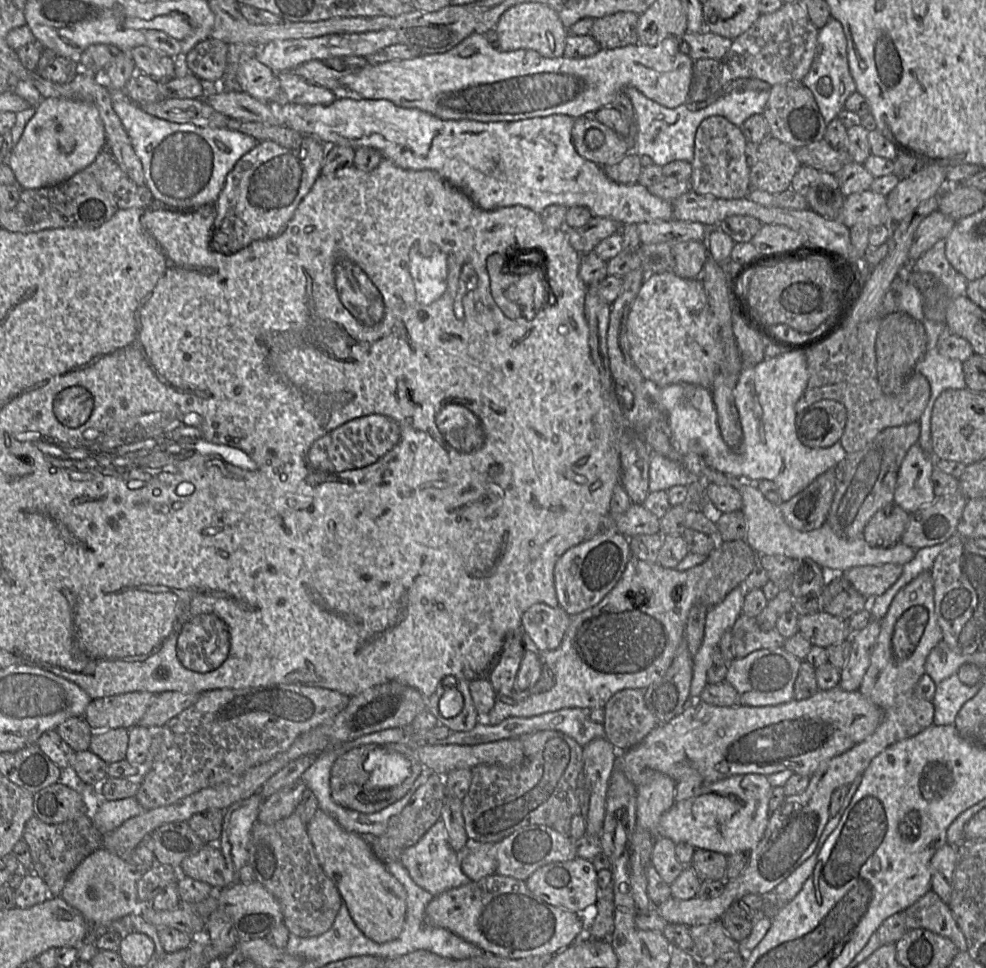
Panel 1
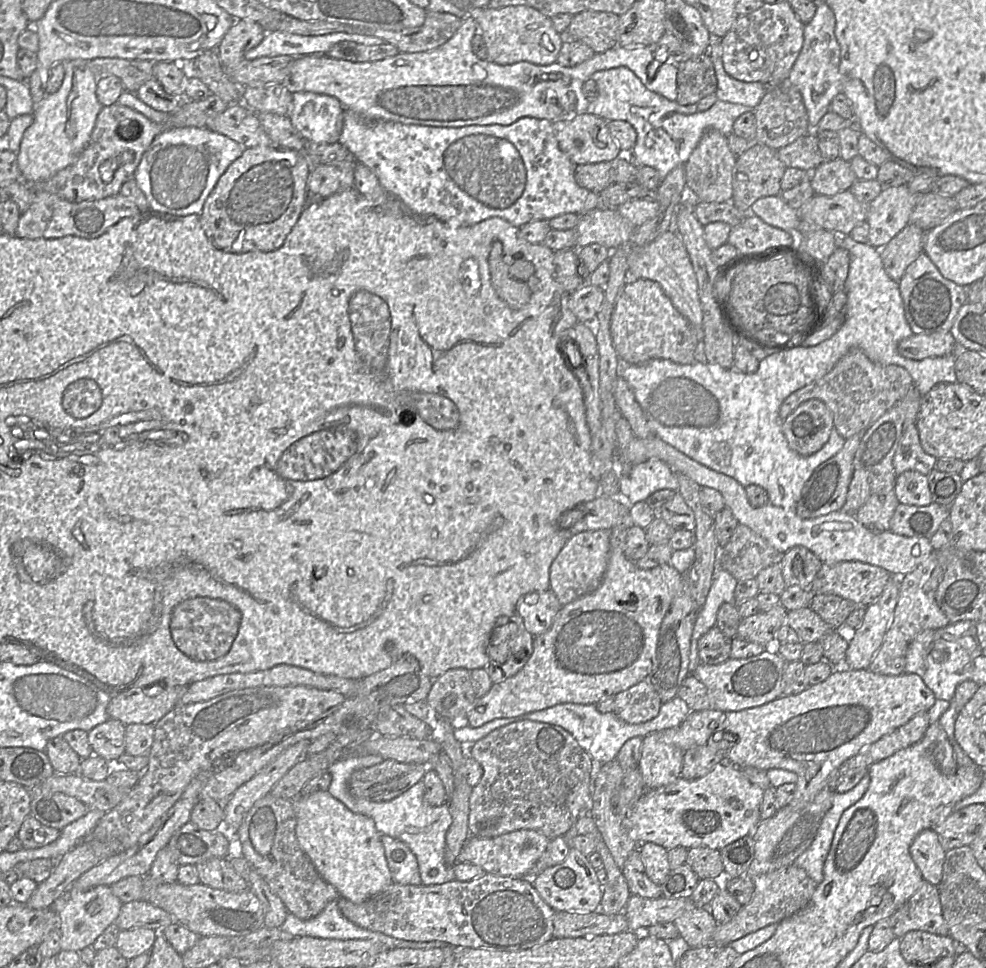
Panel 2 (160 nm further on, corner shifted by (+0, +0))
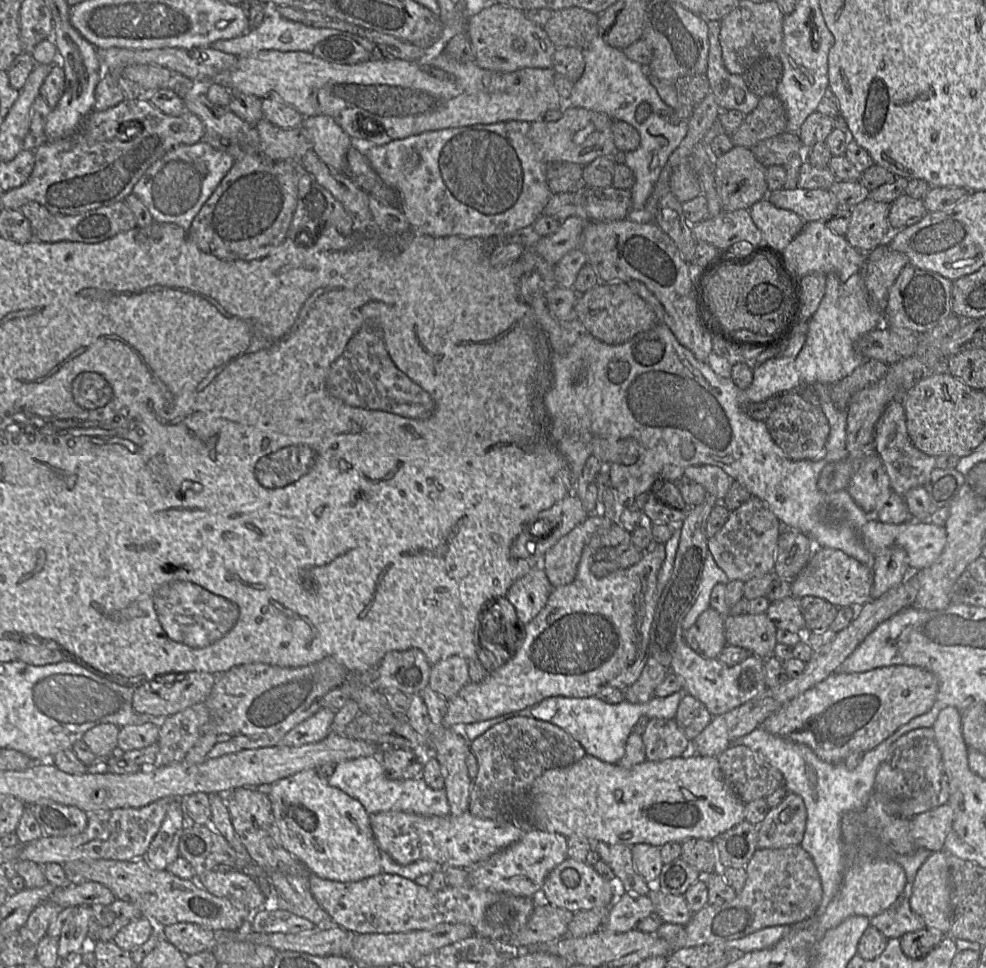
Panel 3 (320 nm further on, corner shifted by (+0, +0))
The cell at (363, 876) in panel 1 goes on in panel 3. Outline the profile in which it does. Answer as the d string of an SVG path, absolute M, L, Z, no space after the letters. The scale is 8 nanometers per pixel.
M308 769L271 784L268 797L283 847L322 879L356 882L382 873L380 849L372 832L369 814L357 799L330 786L327 780L321 779L315 769Z

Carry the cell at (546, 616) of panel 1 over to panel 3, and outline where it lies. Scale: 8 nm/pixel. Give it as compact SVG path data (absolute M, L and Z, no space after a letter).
M536 565L513 583L506 597L515 607L520 622L526 625L545 606L552 589L542 565Z

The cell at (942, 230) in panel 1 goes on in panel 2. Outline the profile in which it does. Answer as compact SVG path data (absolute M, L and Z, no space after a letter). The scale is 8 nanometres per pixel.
M908 224L880 250L887 275L899 282L907 267L923 252L925 232L918 226Z

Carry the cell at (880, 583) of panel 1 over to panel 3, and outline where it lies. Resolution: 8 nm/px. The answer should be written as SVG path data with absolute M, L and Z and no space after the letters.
M816 548L804 569L791 581L792 597L815 596L837 607L861 607L871 599L871 567L834 548Z

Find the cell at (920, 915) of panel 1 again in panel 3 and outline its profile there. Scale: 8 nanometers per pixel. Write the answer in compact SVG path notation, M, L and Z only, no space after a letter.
M915 877L911 882L906 882L906 885L897 898L897 900L882 913L870 918L870 926L877 928L887 939L900 938L908 932L915 932L926 928L925 922L921 916L912 911L910 907L910 898L912 895L913 883Z

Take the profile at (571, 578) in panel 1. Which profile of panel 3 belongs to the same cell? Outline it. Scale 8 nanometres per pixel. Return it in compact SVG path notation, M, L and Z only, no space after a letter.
M591 514L563 536L543 557L542 567L553 587L571 583L584 546L602 527L604 516Z

